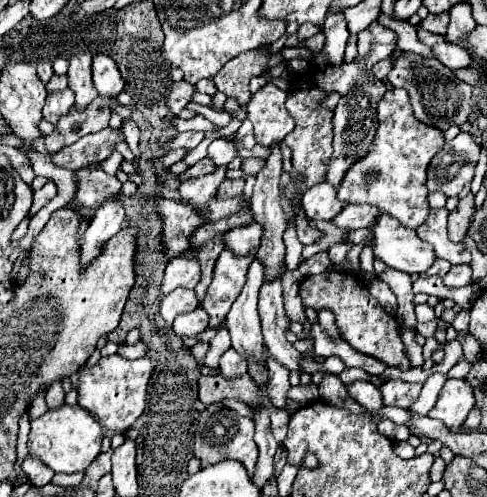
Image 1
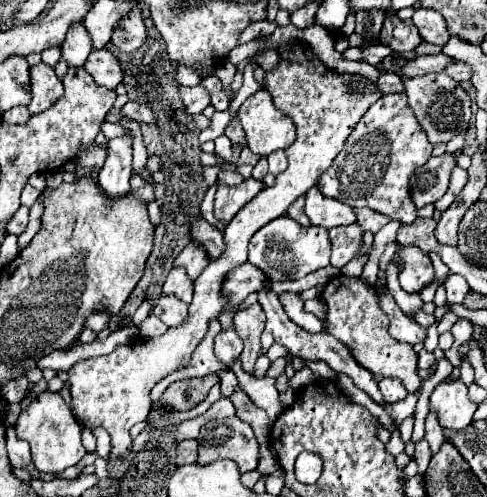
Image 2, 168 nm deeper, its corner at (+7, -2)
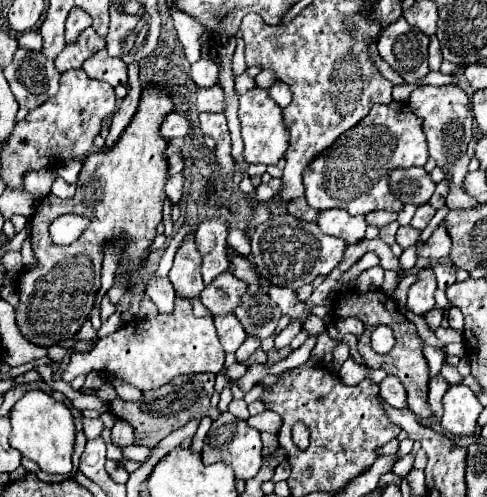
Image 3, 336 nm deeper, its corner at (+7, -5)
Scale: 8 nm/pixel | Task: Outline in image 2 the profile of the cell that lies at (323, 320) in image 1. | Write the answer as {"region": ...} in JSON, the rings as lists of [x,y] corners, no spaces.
{"region":[[[316,297],[312,301],[306,301],[304,303],[304,309],[310,311],[310,313],[314,313],[318,319],[326,319],[326,303],[320,297]]]}

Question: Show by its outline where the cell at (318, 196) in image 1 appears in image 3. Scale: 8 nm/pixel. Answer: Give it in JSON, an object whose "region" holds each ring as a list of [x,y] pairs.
{"region":[[[322,210],[318,226],[324,234],[344,238],[348,244],[358,244],[366,232],[364,216],[350,216],[344,210]]]}

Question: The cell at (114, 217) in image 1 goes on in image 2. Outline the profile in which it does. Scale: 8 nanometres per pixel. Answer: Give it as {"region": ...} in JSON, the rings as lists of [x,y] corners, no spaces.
{"region":[[[116,137],[110,141],[110,153],[108,159],[104,163],[104,167],[100,169],[100,187],[106,193],[108,199],[120,199],[130,191],[130,175],[132,175],[132,141],[126,137]]]}

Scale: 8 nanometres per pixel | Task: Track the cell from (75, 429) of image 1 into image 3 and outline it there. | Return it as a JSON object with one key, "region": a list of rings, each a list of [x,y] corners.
{"region":[[[28,390],[10,410],[10,446],[22,456],[34,460],[40,470],[50,474],[70,474],[72,470],[72,450],[74,450],[74,424],[70,408],[56,402],[42,390]]]}

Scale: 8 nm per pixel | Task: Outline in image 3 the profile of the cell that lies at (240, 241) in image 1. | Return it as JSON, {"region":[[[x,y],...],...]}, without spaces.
{"region":[[[290,214],[286,216],[272,216],[272,220],[266,220],[252,232],[252,256],[258,264],[258,272],[262,278],[266,278],[272,286],[284,286],[284,288],[302,288],[304,284],[310,284],[318,276],[330,274],[342,260],[346,242],[328,234],[322,234],[318,224],[310,224],[304,220],[298,220]]]}

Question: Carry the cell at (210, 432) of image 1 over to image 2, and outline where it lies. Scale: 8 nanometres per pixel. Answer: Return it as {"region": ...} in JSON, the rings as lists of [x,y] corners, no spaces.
{"region":[[[238,417],[208,421],[202,427],[196,441],[198,441],[198,465],[208,465],[208,463],[218,461],[218,459],[232,459],[238,463],[240,473],[252,471],[258,465],[258,443],[256,443],[254,431],[248,423],[240,421]]]}

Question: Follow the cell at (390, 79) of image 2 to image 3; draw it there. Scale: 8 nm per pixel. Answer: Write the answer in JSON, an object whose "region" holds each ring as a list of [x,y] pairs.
{"region":[[[405,83],[403,85],[395,85],[392,88],[393,100],[398,102],[407,102],[410,97],[410,93],[416,89],[418,85]]]}

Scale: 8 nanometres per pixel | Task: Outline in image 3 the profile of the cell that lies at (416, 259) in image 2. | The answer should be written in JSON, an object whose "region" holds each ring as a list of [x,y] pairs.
{"region":[[[424,268],[418,274],[418,282],[408,292],[408,308],[416,316],[424,316],[434,308],[434,292],[436,292],[436,276],[430,268]]]}

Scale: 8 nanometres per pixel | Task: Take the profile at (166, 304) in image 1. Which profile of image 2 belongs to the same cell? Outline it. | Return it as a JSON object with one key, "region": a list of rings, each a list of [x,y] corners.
{"region":[[[172,269],[162,285],[162,293],[172,293],[176,295],[180,301],[190,303],[192,301],[192,281],[188,279],[188,275],[184,273],[184,269]]]}

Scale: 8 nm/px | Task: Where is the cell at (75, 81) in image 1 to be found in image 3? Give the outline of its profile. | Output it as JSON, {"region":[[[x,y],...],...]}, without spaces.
{"region":[[[74,6],[70,12],[68,12],[68,20],[66,20],[66,42],[74,42],[80,32],[84,28],[92,26],[92,18],[88,12],[84,12],[82,8]]]}

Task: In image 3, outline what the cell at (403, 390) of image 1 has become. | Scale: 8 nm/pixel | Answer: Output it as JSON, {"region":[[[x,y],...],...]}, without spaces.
{"region":[[[386,376],[380,384],[380,398],[390,404],[392,408],[404,408],[406,406],[406,390],[402,382],[396,376]]]}

